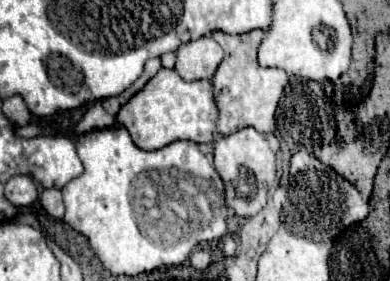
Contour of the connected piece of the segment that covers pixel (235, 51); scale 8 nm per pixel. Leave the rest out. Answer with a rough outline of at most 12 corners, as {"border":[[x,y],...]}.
{"border":[[263,30],[213,38],[219,134],[275,130],[289,78],[257,64]]}

